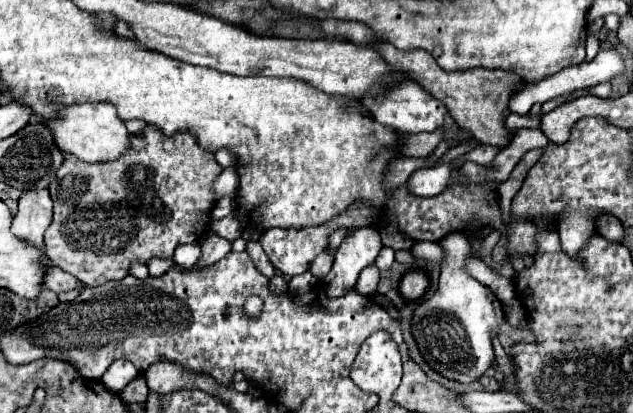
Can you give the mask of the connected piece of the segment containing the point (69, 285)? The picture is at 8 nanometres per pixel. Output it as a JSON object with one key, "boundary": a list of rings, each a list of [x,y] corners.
{"boundary":[[[48,267],[46,273],[46,289],[54,291],[54,293],[62,293],[62,291],[72,291],[72,289],[84,289],[84,285],[70,273],[58,269],[58,267]]]}

